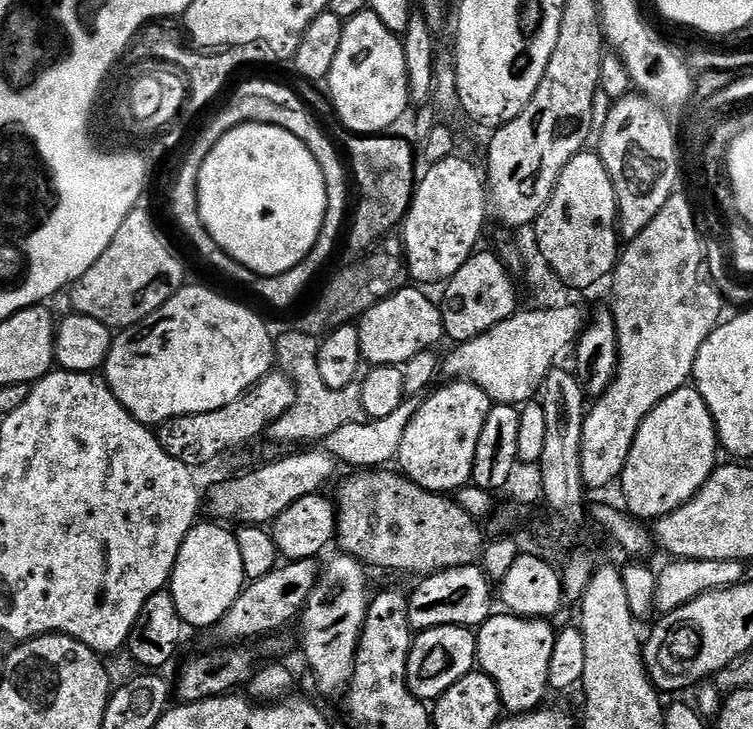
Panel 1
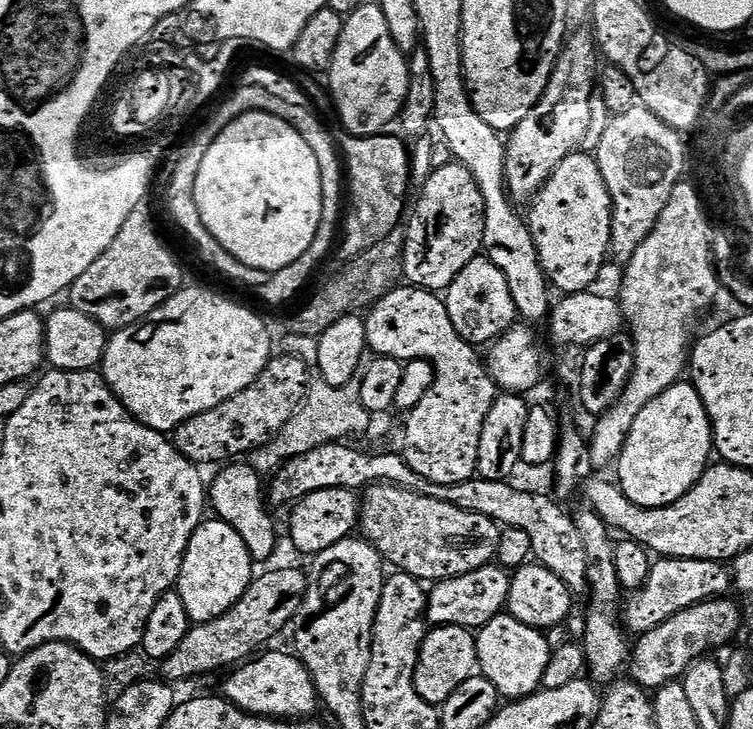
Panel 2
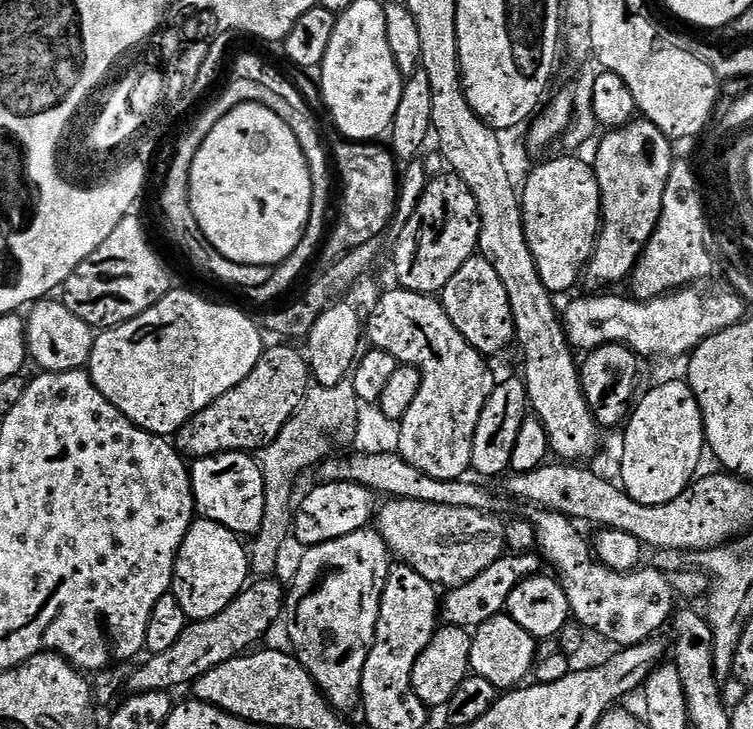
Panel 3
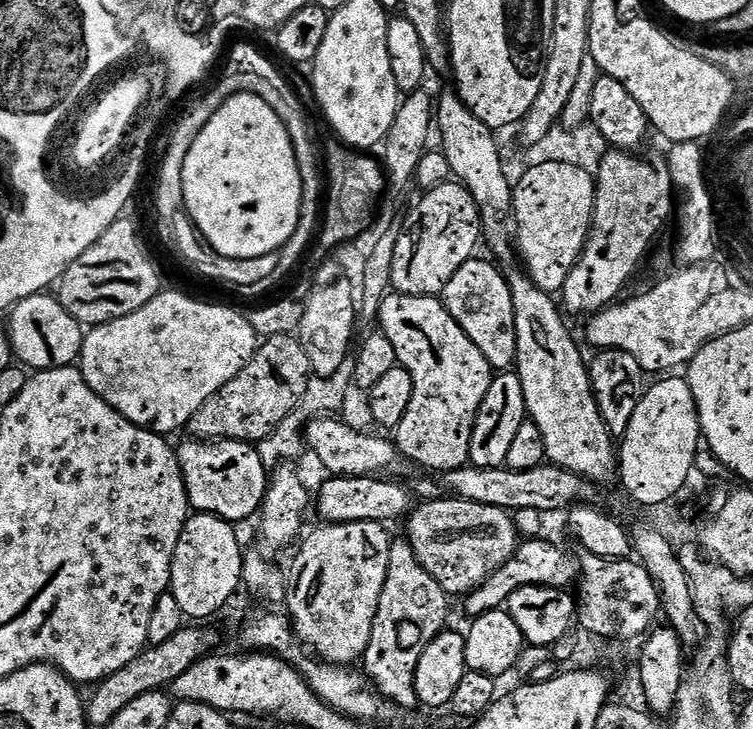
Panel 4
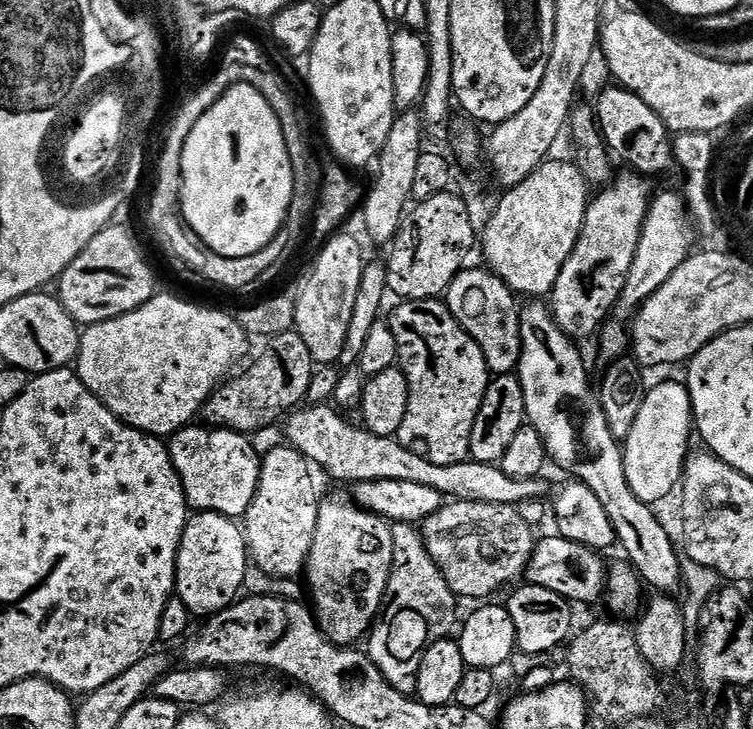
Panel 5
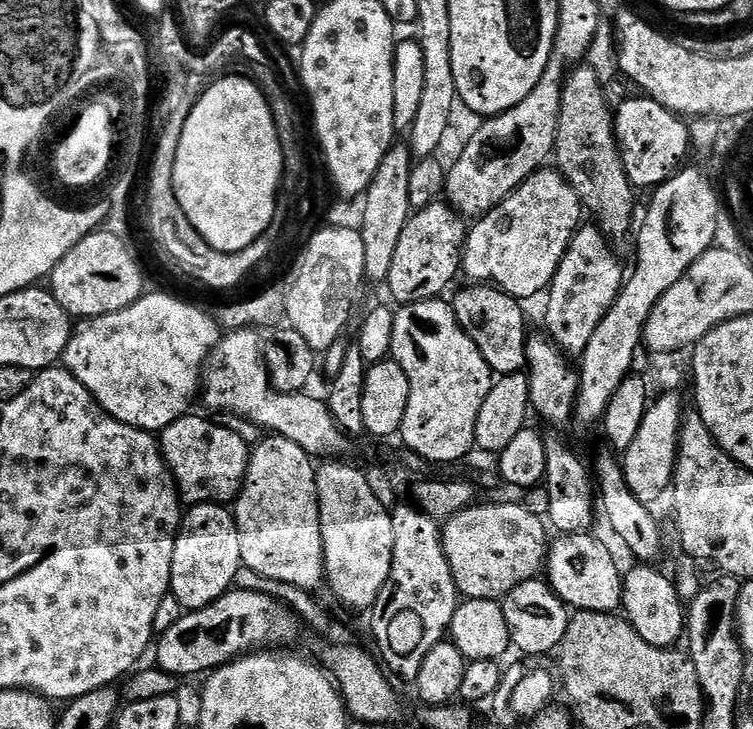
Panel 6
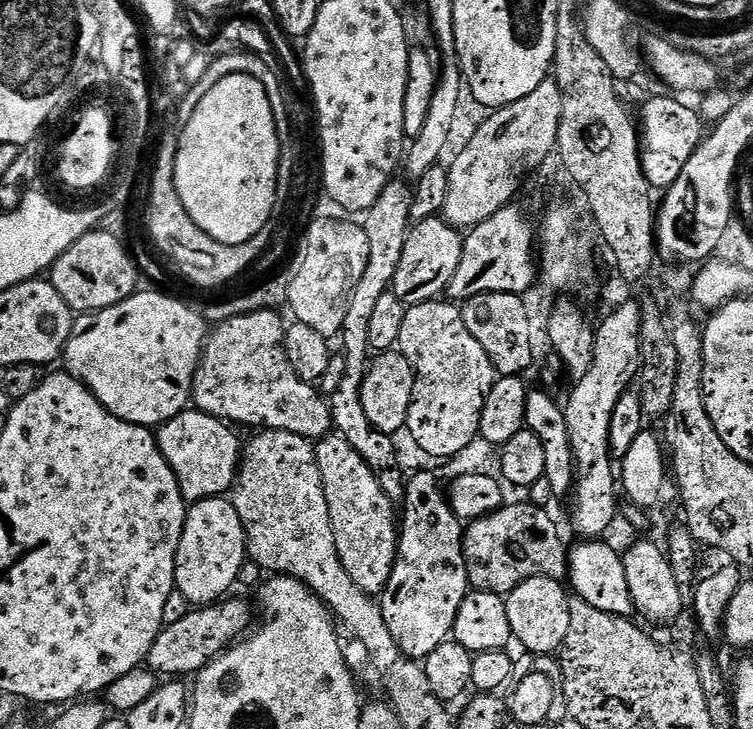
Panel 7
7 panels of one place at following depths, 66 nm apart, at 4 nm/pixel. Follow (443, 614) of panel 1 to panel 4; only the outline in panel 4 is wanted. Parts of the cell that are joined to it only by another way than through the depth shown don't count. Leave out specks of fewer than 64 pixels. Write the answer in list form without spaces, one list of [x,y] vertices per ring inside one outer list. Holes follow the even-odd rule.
[[[528,538],[517,547],[516,553],[506,562],[498,571],[492,573],[482,582],[479,588],[469,592],[463,601],[464,608],[469,612],[469,617],[475,618],[503,609],[508,603],[510,594],[514,590],[522,590],[522,586],[542,586],[545,584],[548,588],[569,587],[568,583],[575,581],[578,576],[578,564],[568,552],[563,552],[556,544],[551,544],[548,538]]]

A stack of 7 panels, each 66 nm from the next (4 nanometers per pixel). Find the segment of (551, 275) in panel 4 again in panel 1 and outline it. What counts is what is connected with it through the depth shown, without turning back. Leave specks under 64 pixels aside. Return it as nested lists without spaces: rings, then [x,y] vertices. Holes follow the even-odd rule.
[[[585,150],[578,153],[566,166],[566,170],[562,170],[552,197],[544,205],[534,227],[538,246],[546,262],[550,262],[554,274],[558,274],[558,278],[562,278],[568,288],[592,288],[599,280],[607,281],[611,277],[622,251],[622,237],[618,231],[616,195],[612,179],[595,151]]]

